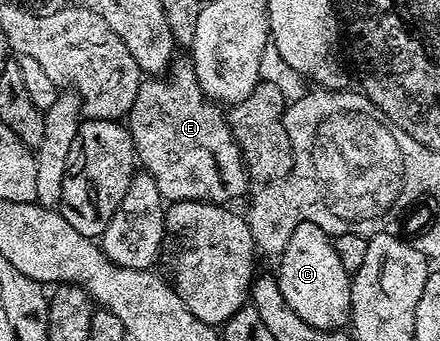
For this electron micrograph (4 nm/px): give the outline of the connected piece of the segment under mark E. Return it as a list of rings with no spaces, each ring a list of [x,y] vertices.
[[[176,64],[173,72],[170,74],[169,81],[167,79],[143,79],[140,80],[139,90],[137,91],[137,99],[133,99],[133,107],[131,112],[125,118],[127,129],[131,132],[131,138],[135,144],[135,156],[138,164],[149,174],[153,175],[153,179],[157,183],[157,191],[161,191],[164,202],[174,203],[176,201],[209,201],[212,203],[231,203],[234,197],[239,197],[247,189],[247,181],[249,182],[249,174],[246,165],[243,164],[243,154],[239,151],[239,144],[235,142],[235,136],[231,134],[231,126],[228,118],[225,116],[224,110],[218,104],[212,103],[208,97],[201,91],[201,87],[195,78],[195,70],[190,64]]]

